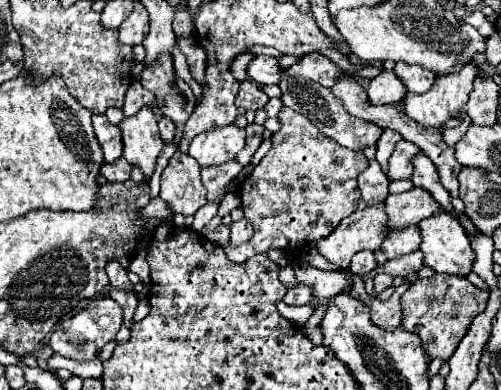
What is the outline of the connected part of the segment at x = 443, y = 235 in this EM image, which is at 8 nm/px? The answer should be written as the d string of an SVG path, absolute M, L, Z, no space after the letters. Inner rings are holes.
M436 214L432 218L422 220L420 224L422 230L422 244L420 250L424 252L424 264L432 268L436 274L448 274L448 276L462 276L466 278L472 272L472 264L476 260L474 250L470 248L470 240L462 224L452 218L450 214Z

